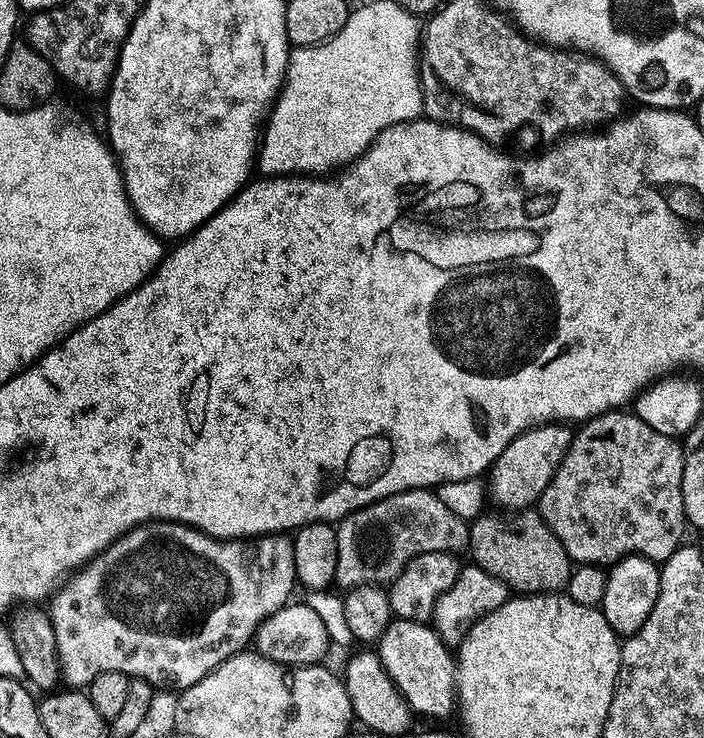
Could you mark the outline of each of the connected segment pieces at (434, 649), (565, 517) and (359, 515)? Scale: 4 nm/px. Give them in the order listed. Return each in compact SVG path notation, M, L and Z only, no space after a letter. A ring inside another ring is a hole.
M393 619L378 641L380 665L407 698L413 713L424 716L448 716L454 712L456 661L443 644L435 628L413 620Z
M613 410L603 412L601 416L595 416L593 420L581 423L575 429L570 446L566 454L560 459L560 465L556 468L554 478L550 486L538 501L538 511L540 517L544 519L548 529L551 530L562 542L562 546L567 550L568 556L577 565L598 564L601 566L611 566L620 560L625 560L627 556L645 556L653 562L663 562L671 558L676 549L681 547L686 529L686 517L684 515L684 503L682 502L682 470L684 469L685 449L676 445L677 441L666 434L660 434L657 430L652 429L628 410Z
M411 488L408 492L400 492L396 496L387 496L385 500L377 500L375 504L372 504L372 512L366 511L365 508L359 508L339 521L336 528L338 558L336 559L335 583L341 589L347 590L348 580L352 580L352 576L356 576L356 585L364 584L364 576L368 576L368 584L387 585L395 580L397 574L402 571L409 560L418 554L423 552L460 554L463 548L465 551L469 547L469 527L469 521L458 518L458 514L454 514L454 510L442 506L442 502L438 502L435 491L426 488ZM372 528L380 528L380 532L384 532L384 536L388 536L388 556L384 556L384 564L368 564L368 552L364 552L364 548L368 548L368 544L364 544L364 536L368 536L368 532L372 532ZM344 556L348 556L348 568L352 568L352 576L344 576Z

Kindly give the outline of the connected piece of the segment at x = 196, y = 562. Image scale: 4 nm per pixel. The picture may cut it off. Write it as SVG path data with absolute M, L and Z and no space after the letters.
M170 520L137 524L135 528L131 528L128 532L117 537L103 552L93 556L79 570L73 571L55 589L54 595L51 597L51 600L53 599L52 605L47 605L46 611L54 626L56 654L63 683L64 681L68 683L65 685L69 689L80 690L98 674L106 674L106 670L114 670L126 674L129 678L145 680L147 684L153 686L169 684L170 687L176 688L175 690L189 688L191 684L197 684L199 680L209 676L219 664L226 662L231 656L245 651L253 643L260 625L276 612L282 610L293 599L292 587L295 589L297 584L296 571L294 570L294 546L287 535L269 534L255 538L219 540L217 536L207 536L200 529L191 528L189 524L177 524Z

